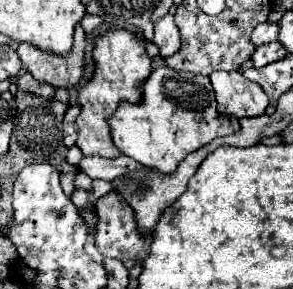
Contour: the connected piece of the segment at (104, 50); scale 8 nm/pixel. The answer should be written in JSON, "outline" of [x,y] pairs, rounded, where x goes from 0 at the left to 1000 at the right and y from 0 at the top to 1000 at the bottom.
{"outline":[[[392,100],[392,107],[365,107],[345,128],[324,128],[317,142],[324,253],[283,301],[270,301],[263,322],[263,349],[276,370],[276,391],[263,405],[263,433],[270,433],[263,509],[283,522],[283,536],[331,529],[365,550],[413,536],[413,522],[379,488],[372,433],[358,412],[399,384],[413,343],[433,343],[447,356],[468,356],[481,343],[474,287],[495,280],[515,253],[515,204],[502,197],[495,149],[502,149],[495,128],[447,114],[433,100]]]}

